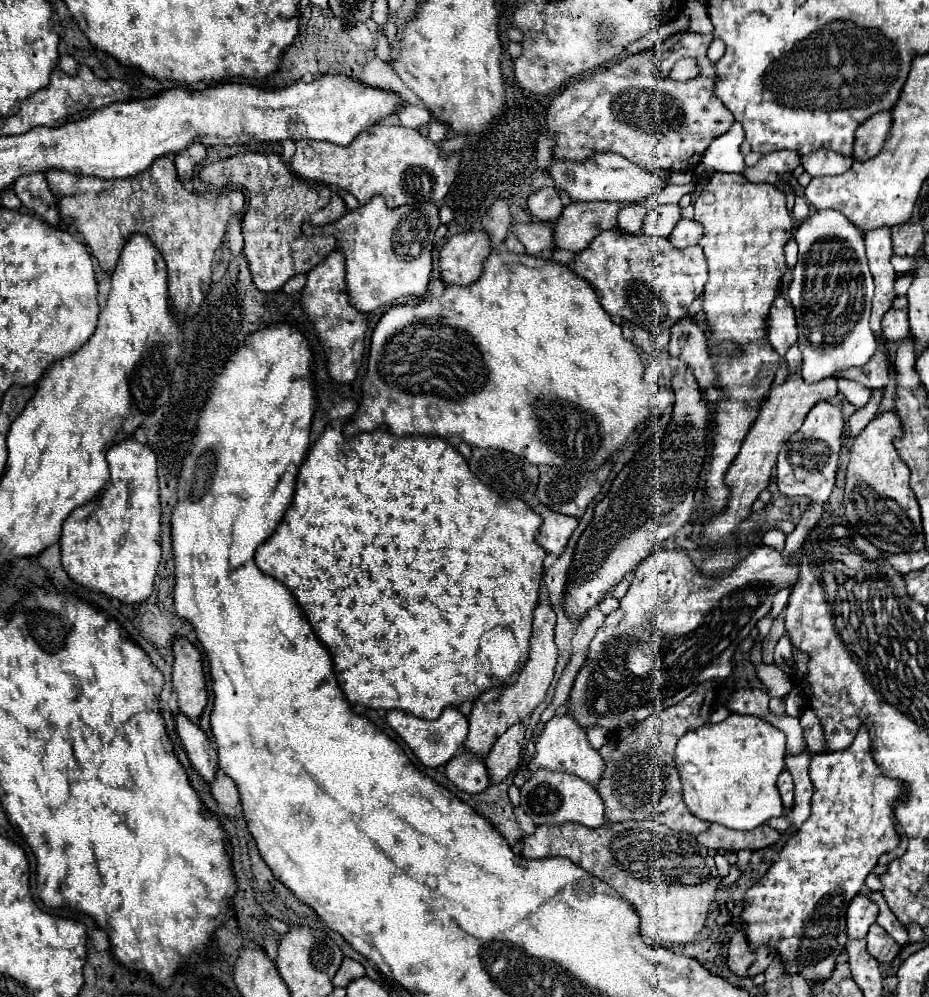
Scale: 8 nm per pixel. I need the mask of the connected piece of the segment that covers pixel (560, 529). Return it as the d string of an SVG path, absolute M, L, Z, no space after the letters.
M536 505L534 511L544 519L544 523L542 523L542 527L540 527L538 535L536 535L536 541L548 553L560 555L564 551L564 545L568 543L570 535L578 527L578 519L562 515L562 513L556 513L556 511L550 511L544 505Z

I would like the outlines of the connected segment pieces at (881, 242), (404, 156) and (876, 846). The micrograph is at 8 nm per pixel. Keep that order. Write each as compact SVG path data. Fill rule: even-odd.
M874 229L872 233L864 235L866 241L866 257L868 265L874 277L874 299L872 299L872 315L870 315L870 327L874 329L874 337L882 339L882 327L880 321L884 313L892 307L892 301L896 297L894 293L894 281L896 271L890 263L892 257L892 237L890 229Z
M372 125L360 133L348 147L332 145L328 141L296 141L296 153L290 159L290 169L296 177L308 183L328 183L352 193L360 205L374 195L382 195L388 207L408 203L438 203L448 193L458 173L460 155L448 159L440 157L440 147L416 129L402 125Z
M864 725L848 749L814 755L810 763L810 779L814 783L810 817L794 837L788 837L778 861L770 865L766 875L744 893L740 919L752 951L768 945L780 957L784 973L798 973L806 981L824 981L832 975L836 959L848 943L846 909L850 901L864 889L864 879L878 865L878 857L900 843L900 837L896 837L892 809L902 795L902 785L898 779L886 777L872 759L870 737Z

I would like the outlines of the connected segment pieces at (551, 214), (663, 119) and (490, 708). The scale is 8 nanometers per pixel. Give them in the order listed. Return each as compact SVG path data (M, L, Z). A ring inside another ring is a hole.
M544 187L544 189L540 189L528 197L528 209L540 221L554 223L556 217L560 217L564 205L562 205L560 195L554 187Z
M676 33L656 47L628 55L626 59L614 63L608 69L600 69L594 75L580 77L572 83L568 83L554 99L552 105L548 107L546 113L546 125L548 133L554 135L556 143L552 153L560 159L582 163L594 153L618 153L626 157L628 161L636 163L642 169L660 169L660 171L692 171L700 161L708 145L724 135L730 125L734 123L732 113L724 107L724 103L718 101L714 87L716 87L716 69L714 63L706 57L706 49L712 43L712 35L700 35L700 33ZM682 57L694 57L702 69L700 77L680 83L672 79L658 79L654 75L654 69L672 69L674 63Z
M538 605L534 611L534 625L532 625L532 637L530 637L530 653L528 661L520 671L520 677L514 685L508 685L504 689L490 689L486 691L472 707L472 715L468 717L470 733L464 741L464 749L474 753L476 757L486 757L496 743L496 739L512 725L524 721L532 715L532 711L544 701L546 691L550 687L550 681L554 677L556 667L556 645L554 645L554 623L556 615L550 605Z

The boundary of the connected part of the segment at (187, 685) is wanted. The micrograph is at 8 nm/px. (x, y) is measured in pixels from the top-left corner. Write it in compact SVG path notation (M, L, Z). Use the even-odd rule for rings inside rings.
M178 637L174 641L172 651L174 651L172 683L178 693L180 711L186 713L190 719L196 719L208 705L202 655L186 637Z

